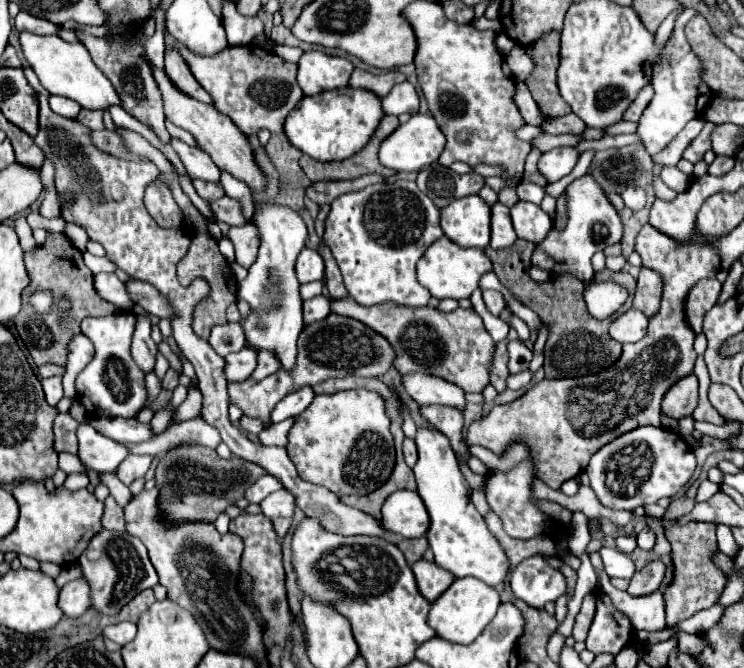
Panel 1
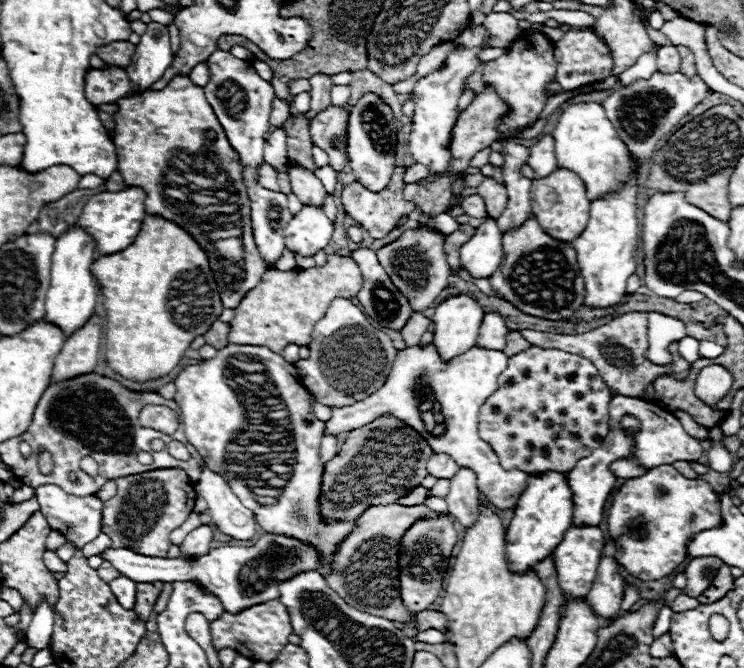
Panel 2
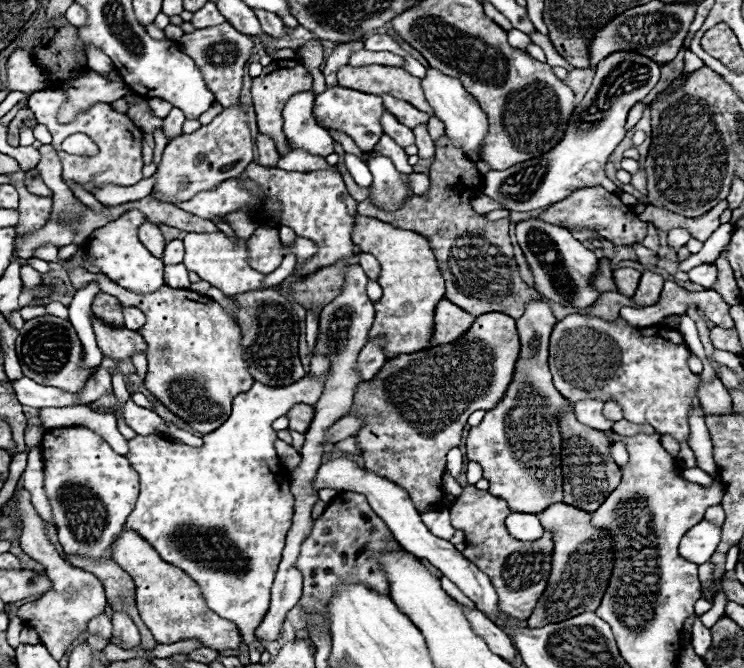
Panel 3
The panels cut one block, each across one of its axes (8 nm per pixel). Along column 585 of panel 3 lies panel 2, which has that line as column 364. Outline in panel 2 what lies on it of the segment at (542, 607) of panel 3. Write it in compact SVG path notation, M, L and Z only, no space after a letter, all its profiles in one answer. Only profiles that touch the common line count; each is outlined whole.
M380 504L370 506L356 518L354 530L336 548L330 574L324 574L328 586L344 598L356 610L376 614L394 622L408 624L412 614L402 606L398 592L398 544L402 534L422 516L434 514L428 506L400 506L400 504Z

